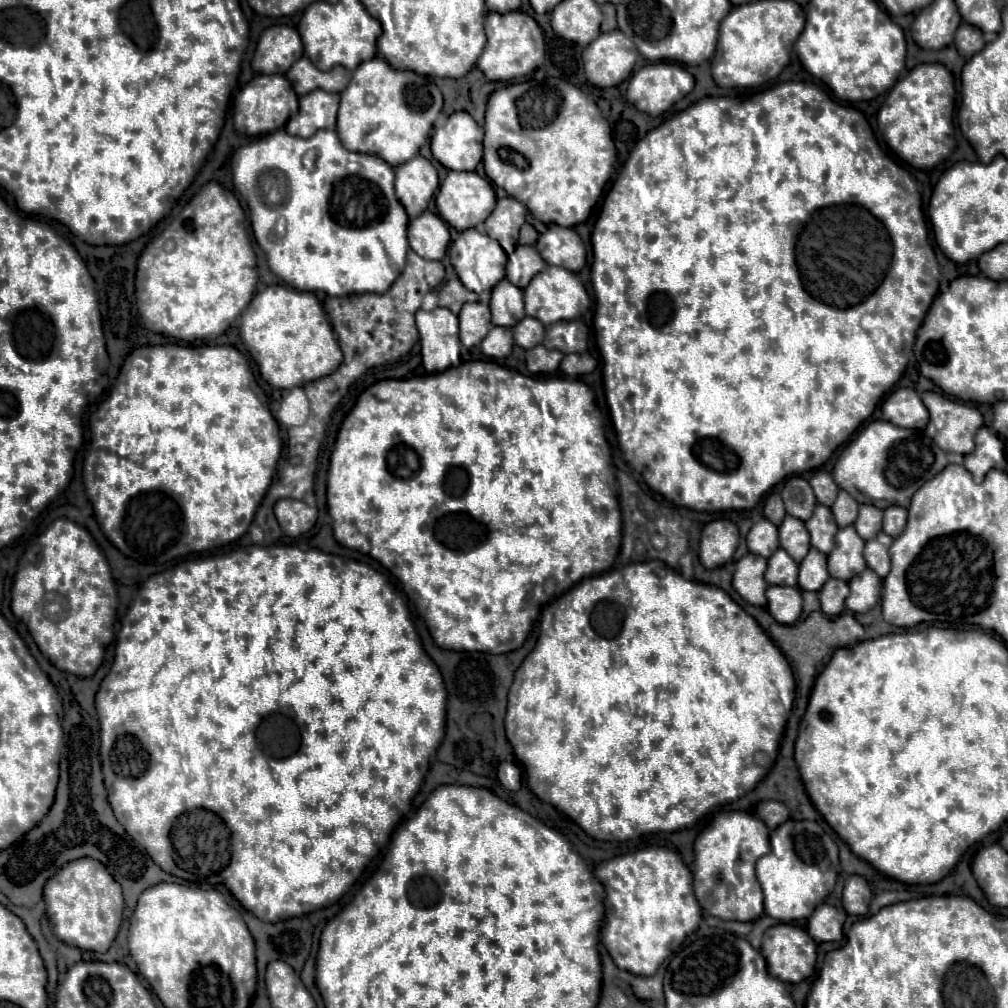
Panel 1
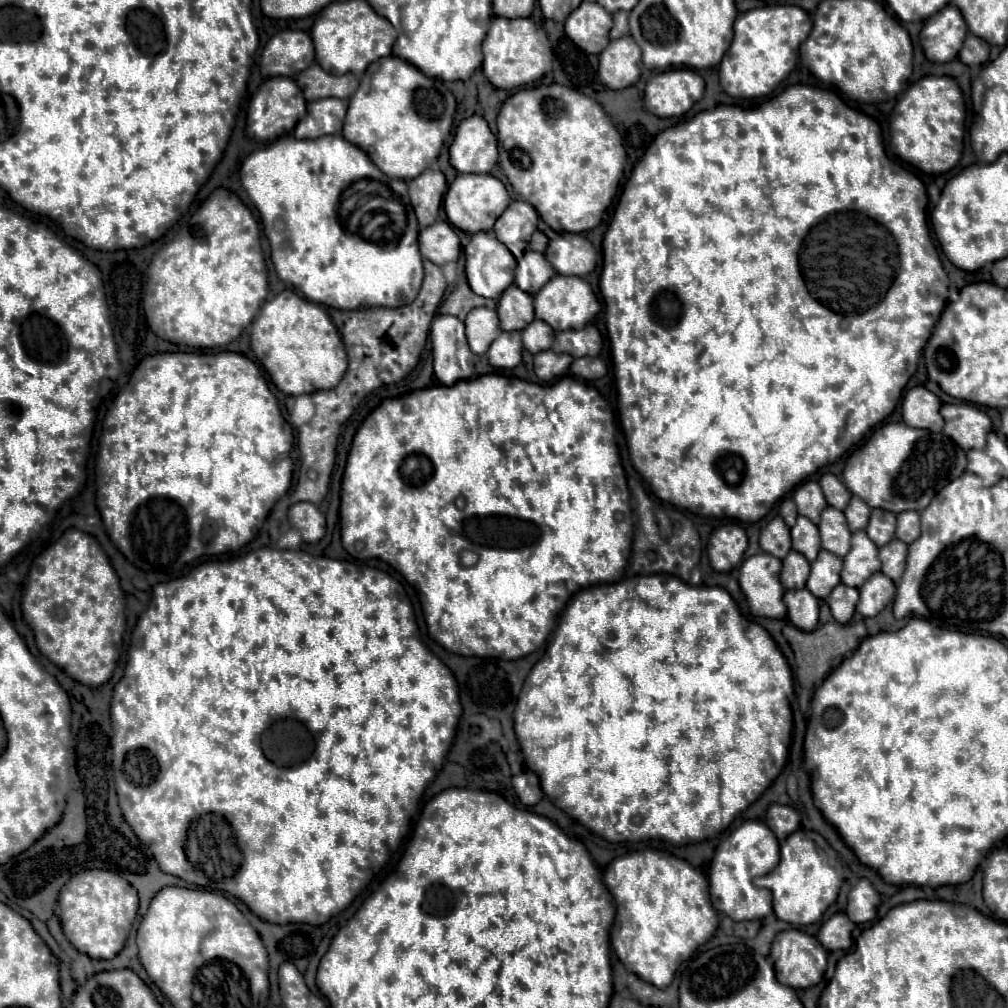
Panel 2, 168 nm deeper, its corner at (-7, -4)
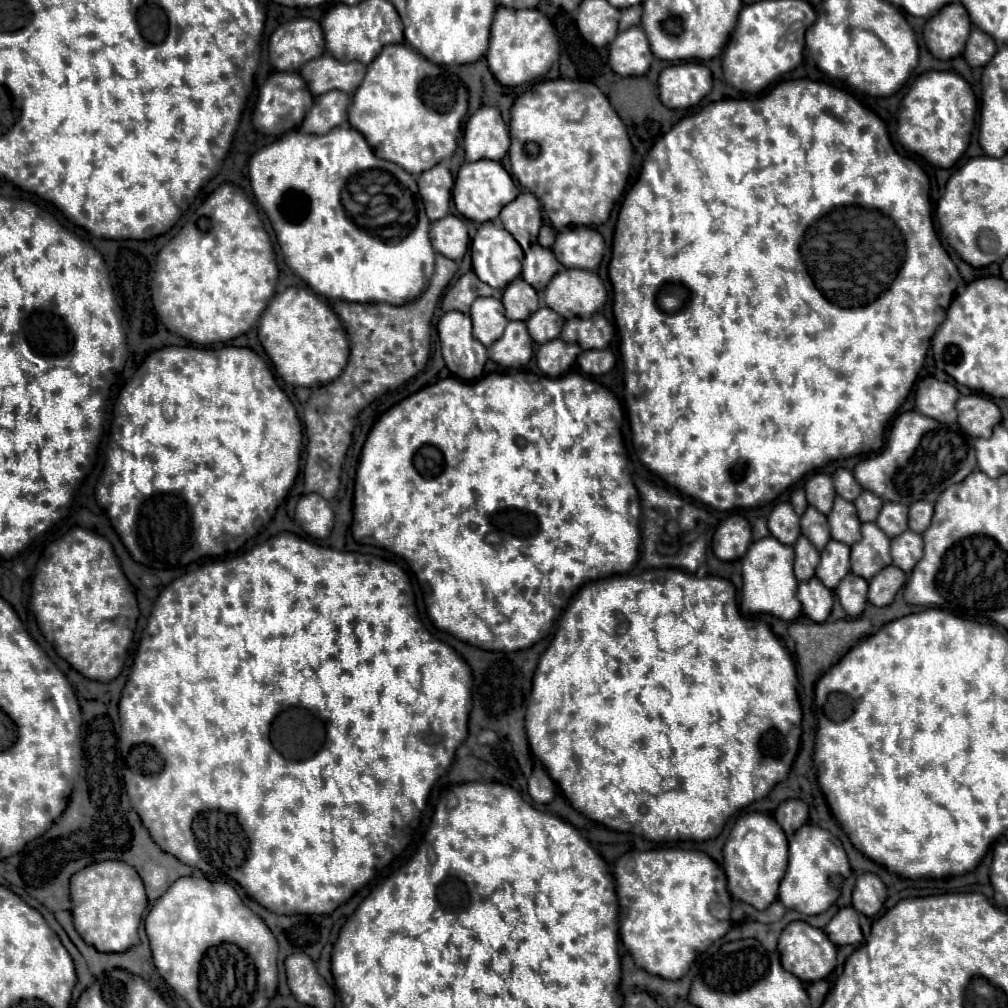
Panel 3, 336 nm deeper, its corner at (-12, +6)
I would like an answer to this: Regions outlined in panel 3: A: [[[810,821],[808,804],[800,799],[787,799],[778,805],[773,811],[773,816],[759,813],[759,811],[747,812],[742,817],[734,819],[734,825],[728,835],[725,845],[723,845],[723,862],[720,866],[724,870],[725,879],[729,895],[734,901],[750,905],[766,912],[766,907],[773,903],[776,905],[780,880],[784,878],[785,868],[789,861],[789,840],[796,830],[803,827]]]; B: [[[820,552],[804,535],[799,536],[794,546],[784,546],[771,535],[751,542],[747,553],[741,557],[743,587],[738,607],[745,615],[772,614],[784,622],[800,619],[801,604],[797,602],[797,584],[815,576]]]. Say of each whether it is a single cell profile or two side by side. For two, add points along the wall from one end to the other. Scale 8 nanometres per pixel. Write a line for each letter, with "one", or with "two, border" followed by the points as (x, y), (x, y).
A: two, border (773, 816), (773, 819), (788, 840)
B: two, border (793, 546), (794, 559), (792, 569), (798, 582)

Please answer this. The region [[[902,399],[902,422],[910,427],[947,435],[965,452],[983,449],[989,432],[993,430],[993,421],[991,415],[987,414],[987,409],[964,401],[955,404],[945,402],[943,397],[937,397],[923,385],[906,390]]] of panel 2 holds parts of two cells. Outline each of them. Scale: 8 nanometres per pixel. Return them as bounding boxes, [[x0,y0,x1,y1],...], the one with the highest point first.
[[902,385,945,434],[940,402,993,451]]

